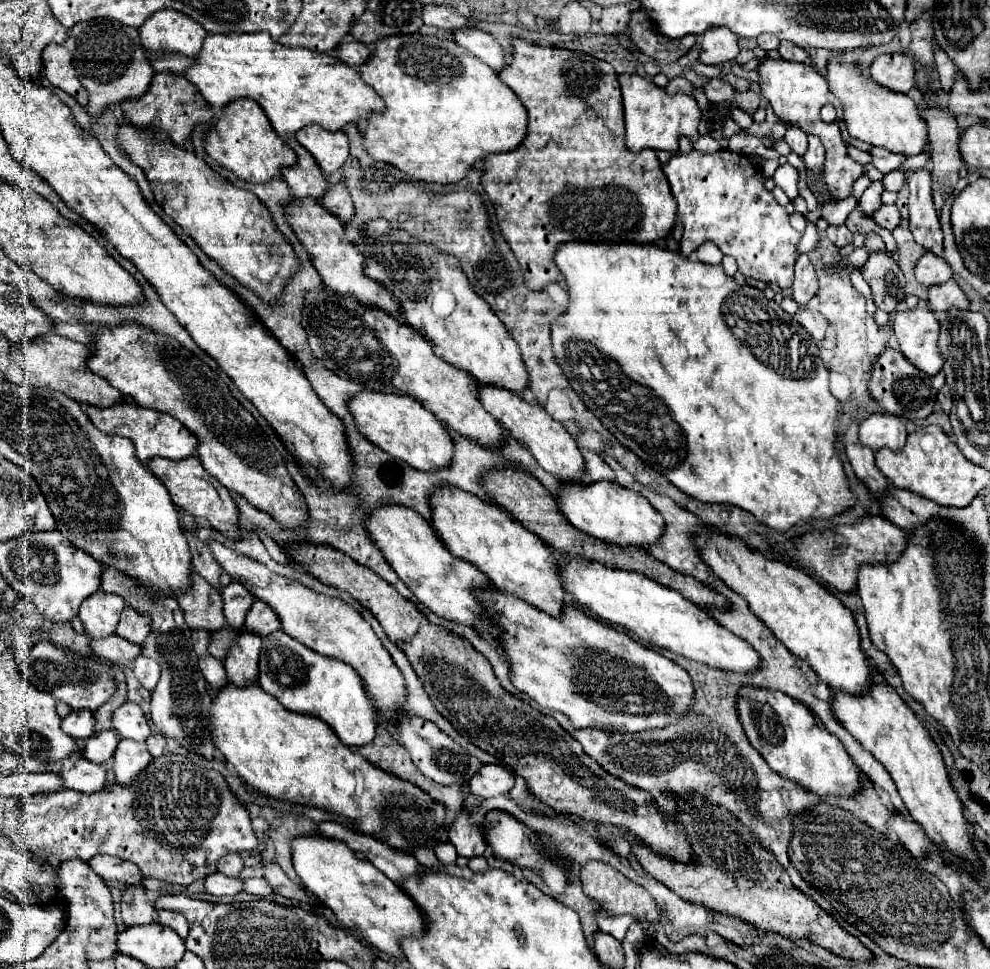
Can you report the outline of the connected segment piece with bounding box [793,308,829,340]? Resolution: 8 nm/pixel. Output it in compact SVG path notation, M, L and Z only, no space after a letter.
M801 308L793 318L811 334L811 338L815 338L815 340L823 340L825 338L829 322L825 320L823 314L807 310L807 308Z

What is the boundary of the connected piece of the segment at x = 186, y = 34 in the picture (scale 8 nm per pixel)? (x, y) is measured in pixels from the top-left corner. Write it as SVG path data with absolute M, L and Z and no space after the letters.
M159 10L139 28L141 42L153 52L181 52L189 58L201 50L205 28L177 10Z

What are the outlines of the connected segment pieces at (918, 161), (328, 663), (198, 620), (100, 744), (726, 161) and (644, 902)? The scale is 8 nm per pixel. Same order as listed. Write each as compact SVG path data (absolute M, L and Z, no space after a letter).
M925 152L925 154L919 154L919 156L907 158L907 160L905 160L905 164L903 164L903 166L905 166L903 170L907 172L907 170L915 170L915 168L921 168L921 166L927 166L927 162L929 162L929 154Z
M277 630L263 638L259 686L267 694L277 698L279 704L285 706L285 710L321 718L349 748L365 746L375 738L377 710L373 698L369 698L365 690L361 676L357 676L357 672L349 664L337 658L325 658L309 650L301 642L287 636L283 630Z
M197 572L191 574L193 586L189 592L175 594L177 602L183 608L185 622L189 622L191 628L201 628L207 632L215 632L227 626L225 614L223 614L223 600L221 594L205 582Z
M105 730L105 732L97 732L93 734L93 738L87 738L85 740L85 758L89 762L95 762L95 764L105 764L113 758L115 750L117 750L117 744L119 744L121 736L115 732L115 730Z
M691 150L673 156L663 164L663 172L677 202L677 222L683 224L679 248L683 256L689 256L699 244L711 240L723 254L737 260L737 266L745 276L773 282L779 288L791 286L797 244L803 234L791 228L787 210L775 202L769 190L765 190L765 176L749 156L731 150L713 154Z
M587 862L581 868L581 884L583 884L583 892L595 900L603 912L607 912L607 916L623 916L623 914L631 914L633 918L637 918L637 922L647 922L647 924L657 924L659 922L659 912L657 912L657 904L653 902L651 894L631 882L629 878L625 878L619 870L615 870L609 864L603 862Z

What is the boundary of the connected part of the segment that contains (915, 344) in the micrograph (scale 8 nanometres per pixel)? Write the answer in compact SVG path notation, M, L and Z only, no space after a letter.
M929 308L897 312L893 330L899 342L899 350L913 366L917 366L927 376L935 376L941 370L943 358L937 354L935 346L939 336L939 322Z

